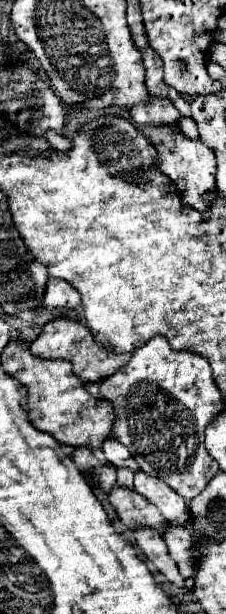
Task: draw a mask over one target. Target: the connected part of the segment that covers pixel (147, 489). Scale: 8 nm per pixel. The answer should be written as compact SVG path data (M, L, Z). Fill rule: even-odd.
M139 470L135 472L135 492L147 498L147 502L155 504L171 526L185 526L187 520L191 520L191 510L187 502L163 480L149 478L145 472Z

